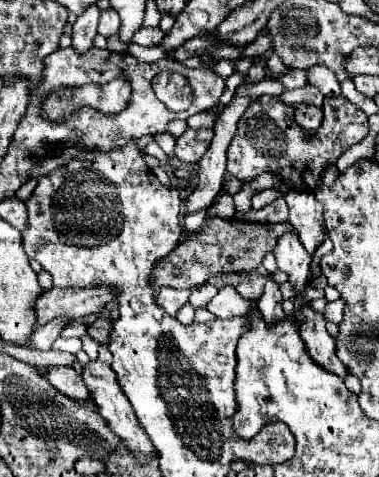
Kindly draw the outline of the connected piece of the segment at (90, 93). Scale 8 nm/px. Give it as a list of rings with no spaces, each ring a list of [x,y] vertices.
[[[117,77],[105,85],[83,85],[71,93],[71,105],[89,105],[103,115],[115,115],[127,107],[131,97],[129,77]]]

